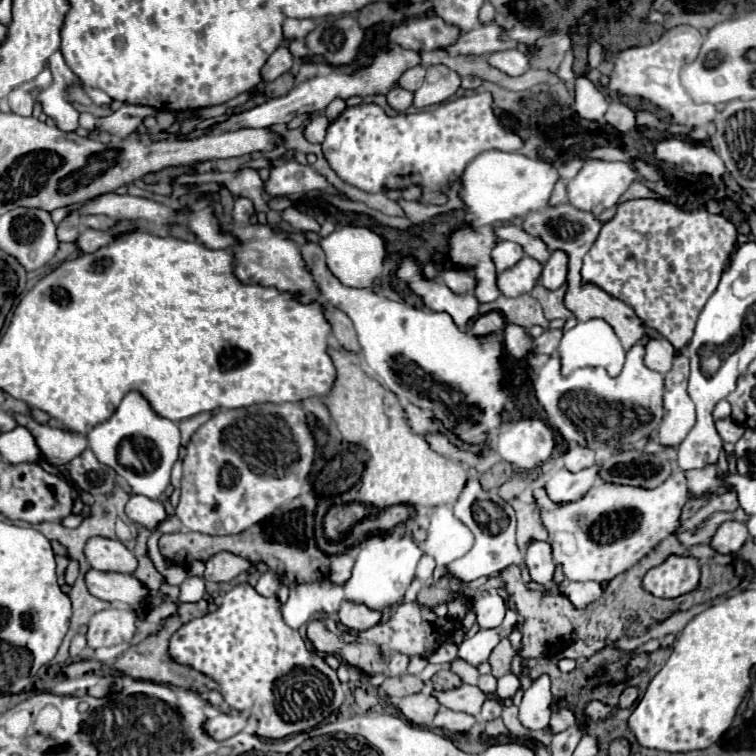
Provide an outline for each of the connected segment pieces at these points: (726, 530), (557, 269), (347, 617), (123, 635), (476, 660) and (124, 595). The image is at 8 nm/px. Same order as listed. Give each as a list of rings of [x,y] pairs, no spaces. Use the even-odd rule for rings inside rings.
[[[725,522],[719,526],[717,534],[711,540],[711,546],[721,554],[737,554],[739,548],[749,538],[747,526],[743,522]]]
[[[553,250],[543,266],[539,282],[547,290],[557,290],[567,280],[567,254],[563,250]]]
[[[341,602],[341,608],[337,614],[339,614],[339,622],[351,632],[353,630],[363,632],[381,620],[377,612],[369,612],[369,608],[361,608],[359,604],[349,604],[349,602]]]
[[[101,610],[89,620],[87,630],[87,644],[91,648],[115,646],[121,642],[131,642],[137,626],[137,614],[133,610]]]
[[[479,630],[475,636],[467,636],[459,644],[459,658],[469,662],[471,666],[479,666],[491,654],[491,650],[499,644],[497,630]]]
[[[89,570],[85,574],[85,584],[87,584],[87,590],[101,600],[123,602],[133,608],[141,606],[143,600],[147,598],[147,588],[131,574]]]

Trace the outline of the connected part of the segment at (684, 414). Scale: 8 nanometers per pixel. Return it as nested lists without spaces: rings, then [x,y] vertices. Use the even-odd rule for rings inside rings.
[[[679,354],[673,360],[673,368],[665,374],[665,416],[659,426],[657,442],[677,450],[683,438],[695,424],[695,408],[693,400],[687,394],[687,378],[689,378],[689,360]]]

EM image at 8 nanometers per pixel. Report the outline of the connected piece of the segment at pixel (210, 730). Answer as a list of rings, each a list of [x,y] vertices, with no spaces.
[[[219,714],[215,718],[205,720],[203,730],[213,738],[213,740],[227,740],[231,736],[235,736],[237,732],[241,732],[247,724],[247,718],[243,718],[241,714]]]

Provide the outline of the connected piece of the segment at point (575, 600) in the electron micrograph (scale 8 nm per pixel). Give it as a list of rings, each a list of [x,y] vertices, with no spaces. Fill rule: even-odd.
[[[567,582],[563,594],[577,610],[581,610],[601,596],[601,586],[597,582]]]

